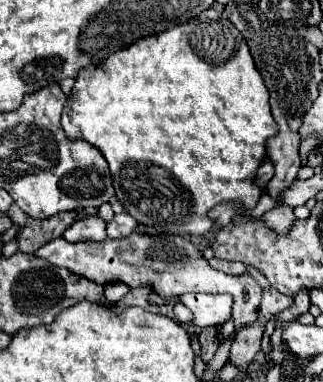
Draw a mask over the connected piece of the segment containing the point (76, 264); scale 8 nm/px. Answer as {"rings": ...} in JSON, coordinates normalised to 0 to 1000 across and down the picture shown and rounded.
{"rings":[[[406,610],[381,626],[331,626],[307,636],[214,636],[189,620],[146,631],[108,657],[108,673],[146,678],[176,699],[201,699],[232,720],[251,720],[288,741],[325,746],[337,736],[387,736],[399,751],[474,746],[492,777],[554,777],[567,767],[709,767],[728,783],[721,840],[734,856],[759,856],[796,840],[802,788],[814,757],[765,715],[746,725],[697,720],[659,704],[622,668],[591,620],[573,615],[498,615],[498,620],[437,620]]]}

